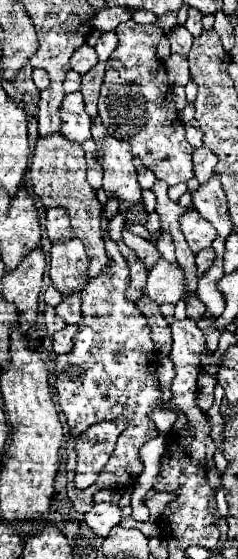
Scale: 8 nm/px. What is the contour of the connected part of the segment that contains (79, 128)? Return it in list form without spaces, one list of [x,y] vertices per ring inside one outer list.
[[[80,91],[64,97],[64,103],[60,107],[60,117],[64,121],[64,125],[60,127],[60,135],[64,135],[68,141],[74,143],[84,143],[88,139],[90,117],[84,111],[84,101]]]

